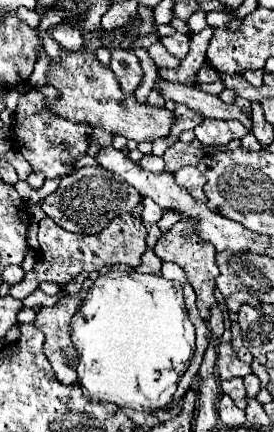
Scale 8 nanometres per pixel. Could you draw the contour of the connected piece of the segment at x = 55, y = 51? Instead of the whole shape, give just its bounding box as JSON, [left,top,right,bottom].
[37,31,64,59]

